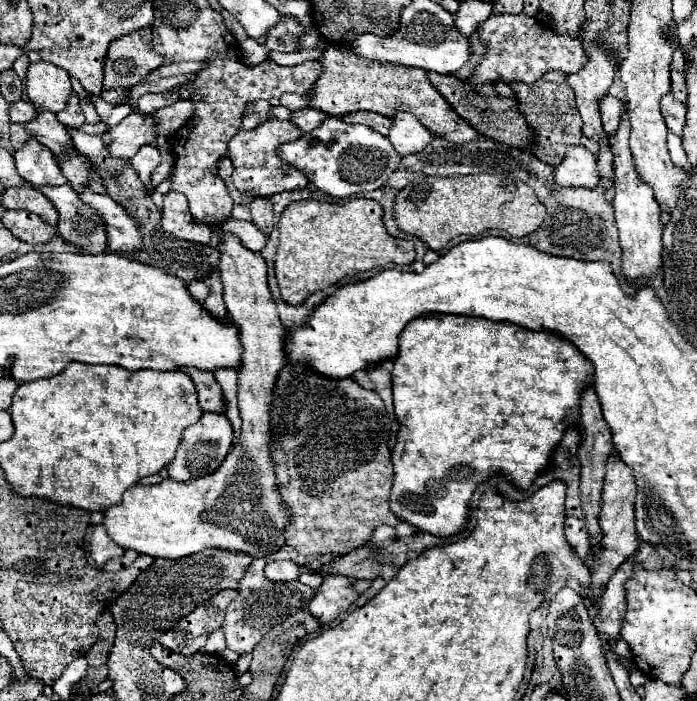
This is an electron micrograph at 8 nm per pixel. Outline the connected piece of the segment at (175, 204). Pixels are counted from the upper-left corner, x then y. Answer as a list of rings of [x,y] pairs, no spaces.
[[[167,192],[163,196],[163,216],[161,226],[165,232],[171,232],[177,238],[207,244],[211,240],[211,228],[207,224],[197,222],[189,208],[187,198],[179,192]]]

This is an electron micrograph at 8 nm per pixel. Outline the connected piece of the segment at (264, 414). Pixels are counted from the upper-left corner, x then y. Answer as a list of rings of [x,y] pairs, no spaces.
[[[227,236],[227,240],[219,244],[219,250],[225,306],[231,322],[239,328],[239,342],[243,346],[237,372],[243,420],[241,442],[227,454],[219,470],[199,478],[199,484],[171,478],[155,486],[135,484],[125,490],[121,504],[103,512],[103,526],[111,540],[125,550],[129,548],[153,558],[183,558],[215,546],[259,558],[271,556],[285,544],[283,526],[287,524],[287,514],[281,508],[271,452],[267,450],[273,384],[287,360],[285,330],[267,288],[267,264],[263,256],[247,250],[235,236]]]

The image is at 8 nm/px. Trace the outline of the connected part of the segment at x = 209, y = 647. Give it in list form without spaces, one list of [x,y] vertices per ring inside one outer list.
[[[215,630],[213,634],[209,634],[207,644],[203,648],[207,654],[221,654],[225,650],[225,638],[223,638],[223,630]]]

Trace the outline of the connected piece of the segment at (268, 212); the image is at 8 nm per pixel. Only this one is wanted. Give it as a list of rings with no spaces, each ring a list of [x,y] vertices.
[[[255,198],[251,202],[251,216],[253,216],[253,224],[257,224],[257,228],[269,236],[271,228],[273,228],[273,206],[267,198]]]

